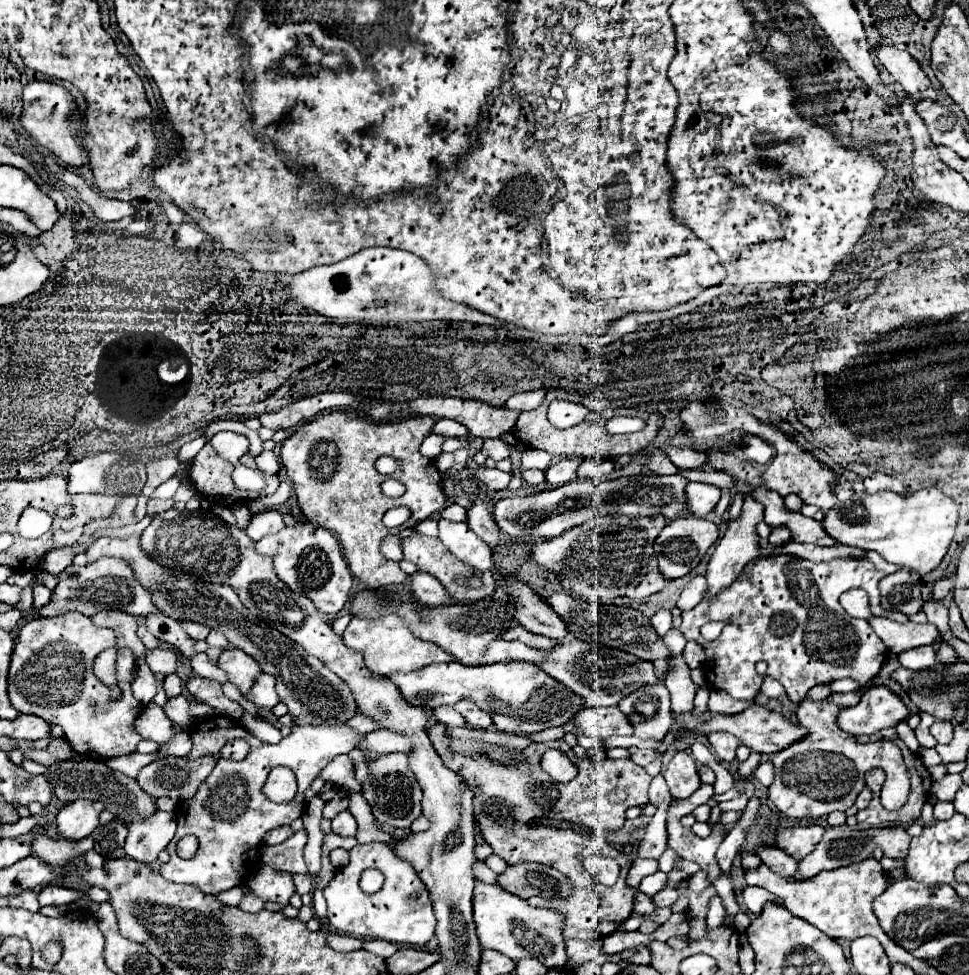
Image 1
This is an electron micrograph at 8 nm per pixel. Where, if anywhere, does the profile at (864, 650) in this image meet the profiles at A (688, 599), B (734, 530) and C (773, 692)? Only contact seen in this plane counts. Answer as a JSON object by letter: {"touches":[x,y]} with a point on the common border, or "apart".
{"A":{"touches":[694,605]},"B":{"touches":[734,579]},"C":{"touches":[781,685]}}

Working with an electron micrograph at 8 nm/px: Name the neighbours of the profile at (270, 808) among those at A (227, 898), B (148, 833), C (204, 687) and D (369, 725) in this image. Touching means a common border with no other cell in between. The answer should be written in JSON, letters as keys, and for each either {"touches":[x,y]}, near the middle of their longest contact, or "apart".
{"A":{"touches":[227,889]},"B":{"touches":[175,822]},"C":{"touches":[228,717]},"D":{"touches":[354,729]}}

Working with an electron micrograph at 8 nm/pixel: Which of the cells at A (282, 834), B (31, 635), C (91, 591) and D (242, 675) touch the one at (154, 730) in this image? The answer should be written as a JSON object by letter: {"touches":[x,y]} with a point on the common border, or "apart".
{"A":"apart","B":{"touches":[134,723]},"C":"apart","D":"apart"}

